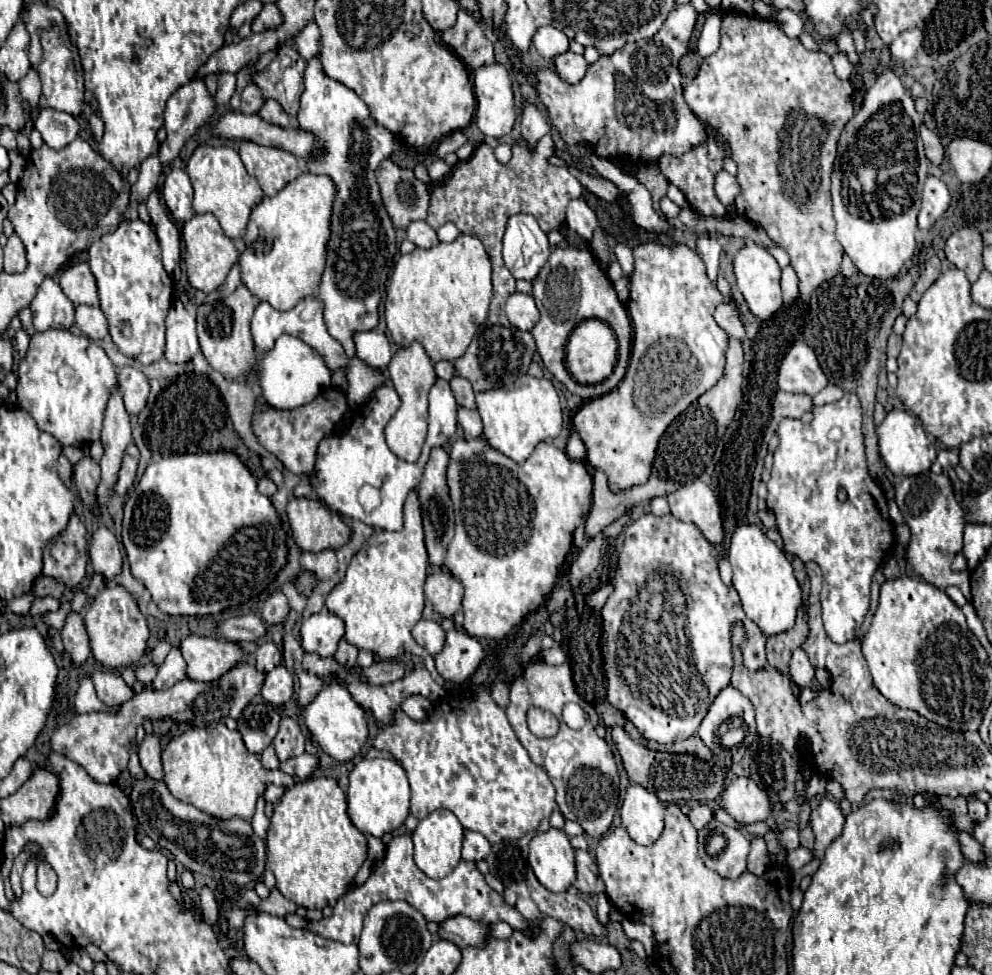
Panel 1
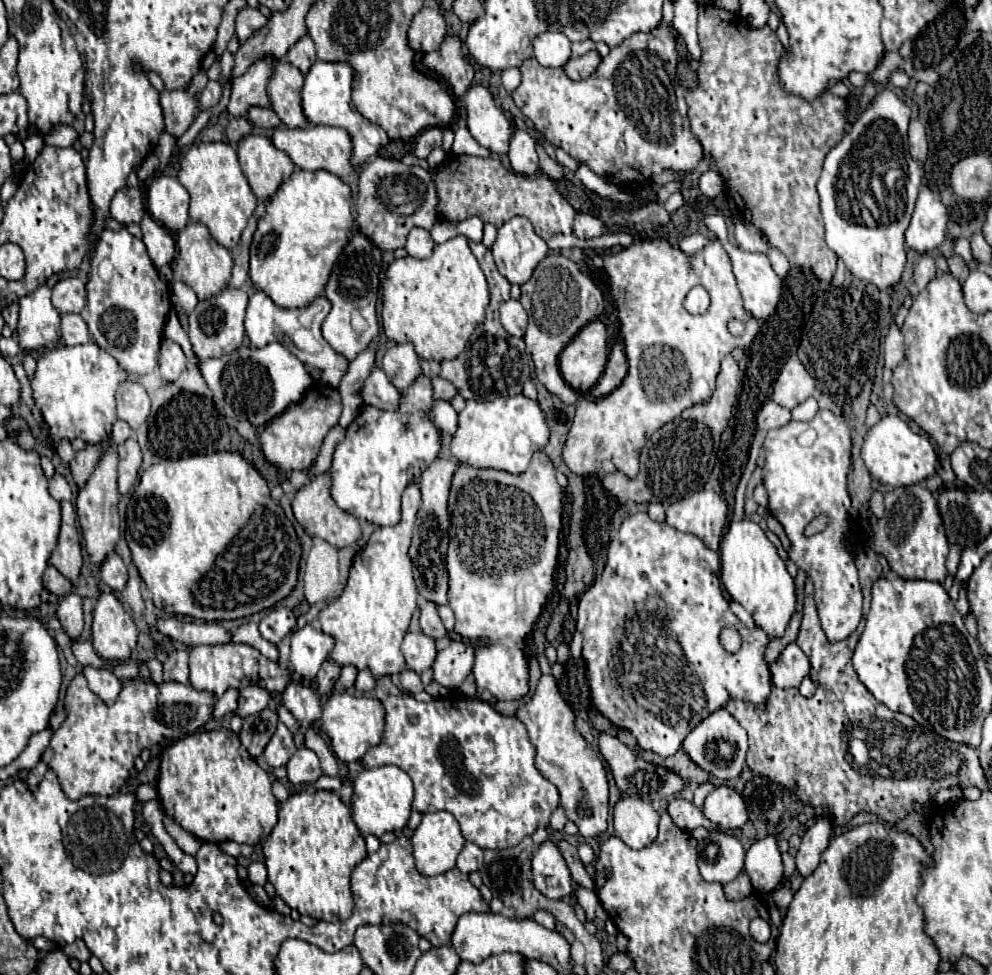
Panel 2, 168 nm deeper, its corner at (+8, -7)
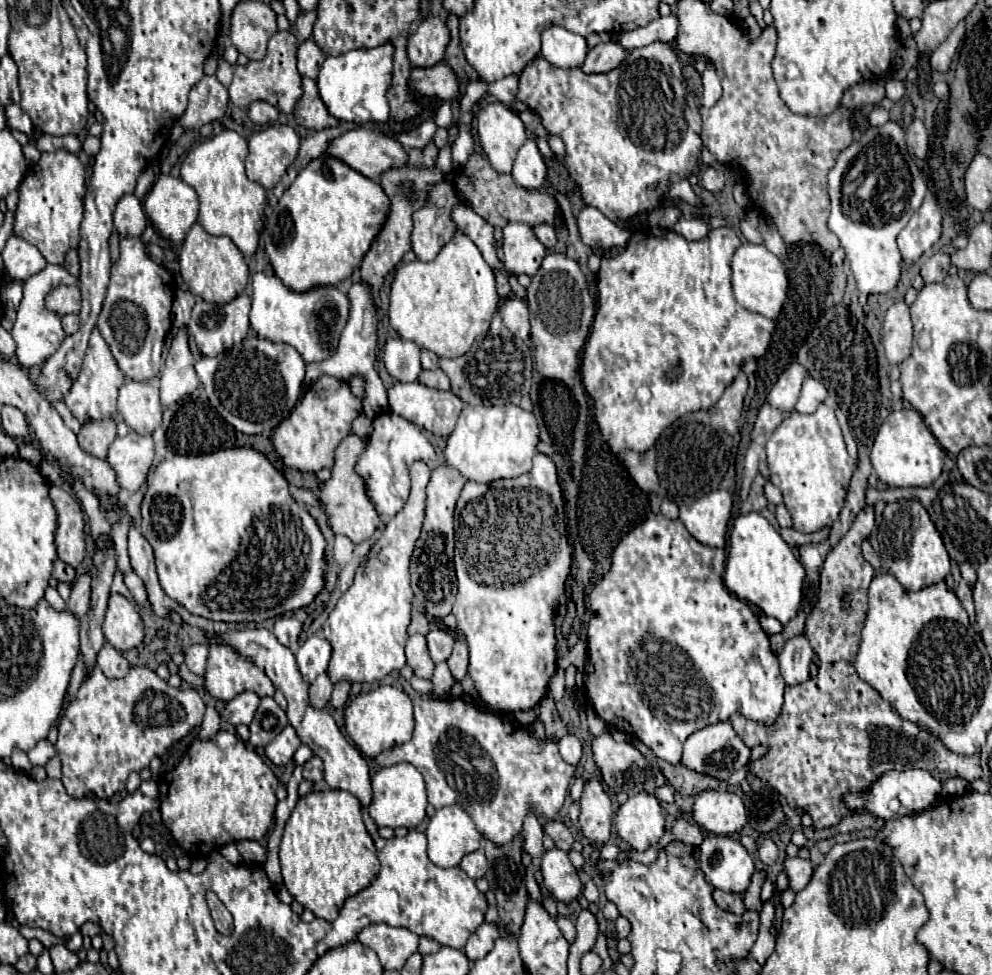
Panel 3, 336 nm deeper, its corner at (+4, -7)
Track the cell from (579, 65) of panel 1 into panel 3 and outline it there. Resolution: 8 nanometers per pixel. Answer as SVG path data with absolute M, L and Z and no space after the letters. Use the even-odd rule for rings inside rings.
M616 40L606 42L606 44L598 44L588 52L588 58L582 66L582 70L586 74L592 72L610 72L614 68L618 68L618 64L622 64L622 60L628 56L628 50L622 48Z

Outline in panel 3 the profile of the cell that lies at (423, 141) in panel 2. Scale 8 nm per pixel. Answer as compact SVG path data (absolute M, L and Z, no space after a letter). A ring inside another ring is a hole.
M432 120L428 122L420 122L414 130L410 132L400 132L396 134L396 138L408 146L408 148L424 148L432 138L434 138L434 132L436 132L436 124Z

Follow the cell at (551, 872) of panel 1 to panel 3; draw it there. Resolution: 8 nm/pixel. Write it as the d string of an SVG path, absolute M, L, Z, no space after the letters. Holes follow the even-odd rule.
M560 848L546 850L542 856L540 870L544 876L544 886L556 900L570 904L578 898L582 882L578 878L578 870L572 866L566 852L562 852Z

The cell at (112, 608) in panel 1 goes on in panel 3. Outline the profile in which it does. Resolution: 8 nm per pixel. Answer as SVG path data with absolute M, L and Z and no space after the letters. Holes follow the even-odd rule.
M112 594L102 624L106 640L120 652L136 648L144 640L144 624L136 606L122 594Z

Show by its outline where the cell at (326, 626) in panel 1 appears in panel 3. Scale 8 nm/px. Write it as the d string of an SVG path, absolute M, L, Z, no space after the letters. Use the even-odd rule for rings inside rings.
M310 636L300 646L300 650L296 652L296 662L298 662L302 678L308 684L312 684L318 674L326 672L326 666L328 666L328 660L330 660L330 652L332 652L330 644L324 638L320 638L320 636Z

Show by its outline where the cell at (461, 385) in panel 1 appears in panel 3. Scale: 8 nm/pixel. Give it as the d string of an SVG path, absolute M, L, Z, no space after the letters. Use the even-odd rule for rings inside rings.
M436 368L436 370L422 370L418 376L418 382L422 382L428 388L438 388L438 390L450 390L450 380L448 376Z

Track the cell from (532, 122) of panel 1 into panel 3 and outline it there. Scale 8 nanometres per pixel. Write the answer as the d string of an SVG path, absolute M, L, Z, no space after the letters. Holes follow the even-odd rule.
M528 138L524 142L524 146L520 148L516 162L514 162L512 178L518 186L522 186L526 190L538 190L544 184L546 164L544 164L544 158L542 158L534 138Z

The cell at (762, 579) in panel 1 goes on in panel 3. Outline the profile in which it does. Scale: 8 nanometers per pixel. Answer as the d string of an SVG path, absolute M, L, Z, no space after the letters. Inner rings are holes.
M748 512L738 516L732 524L724 582L732 594L758 606L766 616L786 624L796 616L802 602L804 568L780 532L762 514Z

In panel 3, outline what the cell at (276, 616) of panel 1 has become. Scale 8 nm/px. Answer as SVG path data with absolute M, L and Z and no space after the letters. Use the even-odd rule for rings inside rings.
M286 614L286 616L276 618L276 624L274 624L274 636L278 638L280 644L290 646L290 644L298 642L300 632L302 632L302 624L300 624L292 614Z

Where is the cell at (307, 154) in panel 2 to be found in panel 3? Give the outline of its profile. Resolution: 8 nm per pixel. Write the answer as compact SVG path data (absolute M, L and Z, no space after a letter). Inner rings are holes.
M358 128L358 130L350 130L350 132L342 134L328 146L328 154L346 162L350 168L356 168L358 172L362 172L364 176L368 176L372 180L380 180L380 176L390 168L402 168L408 164L408 154L398 140L394 140L386 134L374 132L370 128Z

